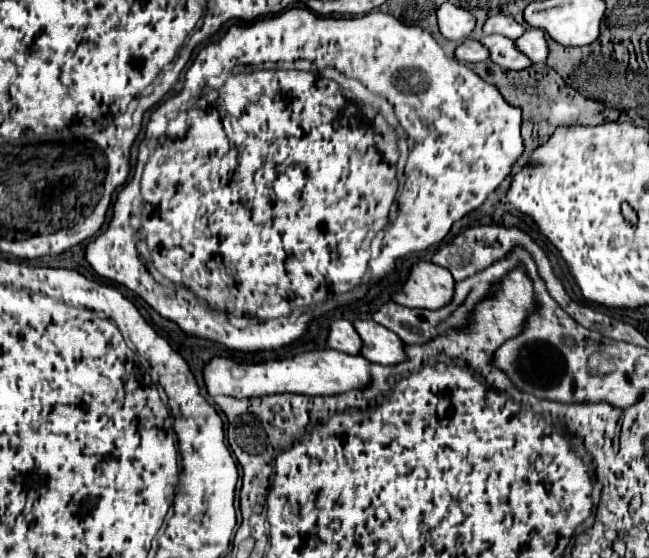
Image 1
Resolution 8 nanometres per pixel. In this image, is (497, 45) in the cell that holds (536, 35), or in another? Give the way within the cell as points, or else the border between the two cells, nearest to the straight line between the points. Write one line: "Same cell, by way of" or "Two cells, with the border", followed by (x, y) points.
Two cells, with the border (514, 41), (514, 47), (516, 48), (516, 51), (522, 52), (532, 62), (532, 65)

